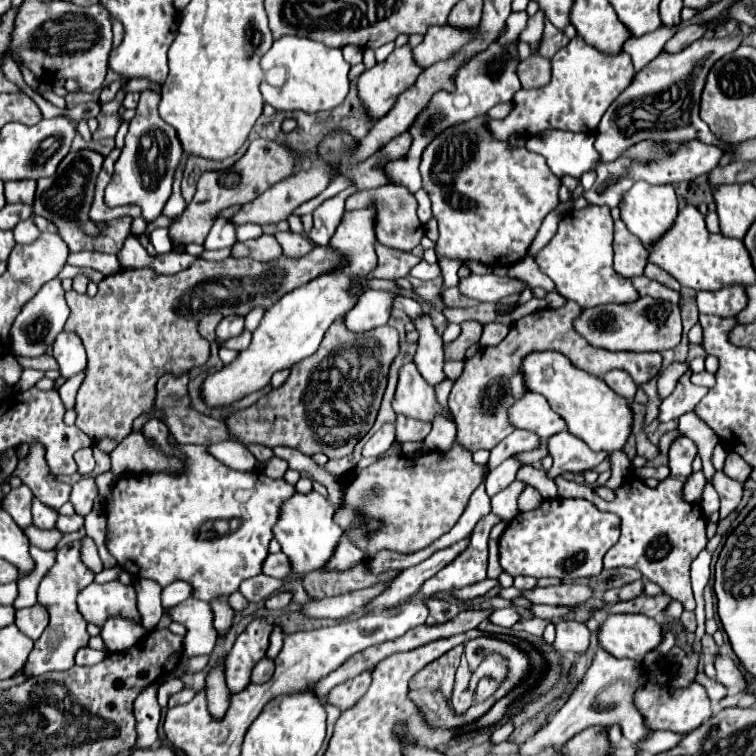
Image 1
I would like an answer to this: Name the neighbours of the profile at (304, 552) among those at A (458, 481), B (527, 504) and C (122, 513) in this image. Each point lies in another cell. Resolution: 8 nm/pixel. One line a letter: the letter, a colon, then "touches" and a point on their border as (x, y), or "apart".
A: touches (336, 522)
B: apart
C: touches (279, 513)

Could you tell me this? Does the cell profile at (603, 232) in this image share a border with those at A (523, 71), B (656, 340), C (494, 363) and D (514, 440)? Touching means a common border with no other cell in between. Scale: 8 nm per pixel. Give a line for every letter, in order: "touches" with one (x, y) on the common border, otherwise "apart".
A: apart
B: touches (612, 302)
C: touches (575, 302)
D: apart

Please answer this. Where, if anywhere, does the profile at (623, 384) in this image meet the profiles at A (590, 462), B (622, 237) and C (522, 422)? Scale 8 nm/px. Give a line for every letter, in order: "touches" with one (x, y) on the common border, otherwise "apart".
A: apart
B: apart
C: apart

